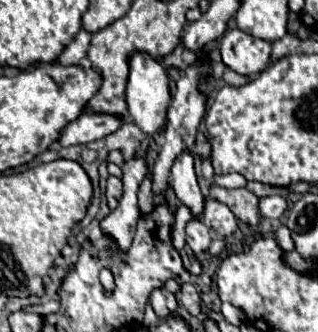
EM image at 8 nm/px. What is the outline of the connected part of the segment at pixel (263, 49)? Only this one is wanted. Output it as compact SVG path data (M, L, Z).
M228 29L222 37L220 55L224 65L232 71L254 77L270 65L272 43L266 39L256 39L240 29Z

